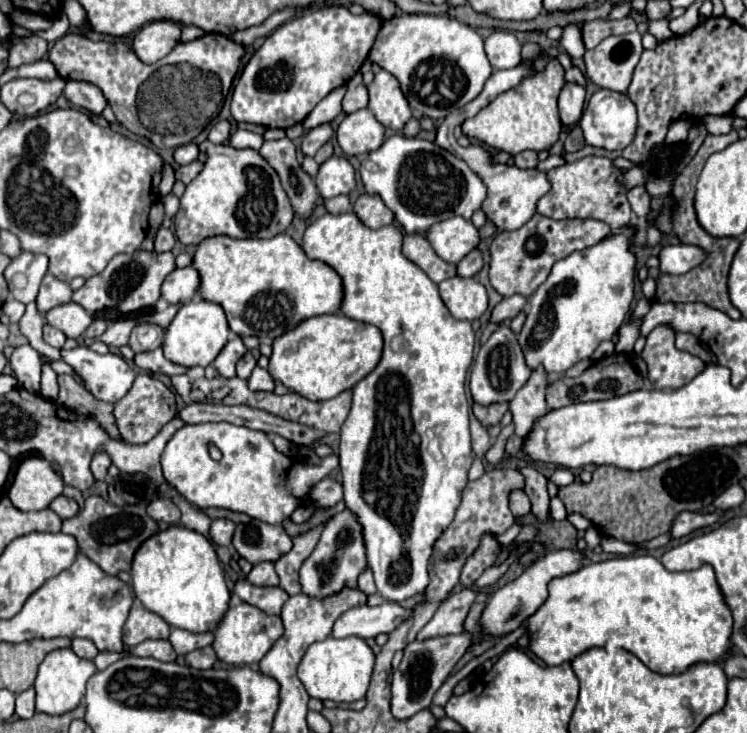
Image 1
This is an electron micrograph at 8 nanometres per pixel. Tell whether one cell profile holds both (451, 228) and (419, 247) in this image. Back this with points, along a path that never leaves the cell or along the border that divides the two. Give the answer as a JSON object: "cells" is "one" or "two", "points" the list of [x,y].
{"cells":"two","points":[[425,235],[427,240],[430,241],[431,246],[435,249],[435,252],[440,257],[443,257],[443,260],[457,265]]}

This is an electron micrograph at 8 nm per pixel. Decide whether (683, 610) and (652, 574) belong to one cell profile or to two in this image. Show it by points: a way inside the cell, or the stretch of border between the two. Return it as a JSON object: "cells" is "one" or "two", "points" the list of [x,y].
{"cells":"one","points":[[677,586]]}

